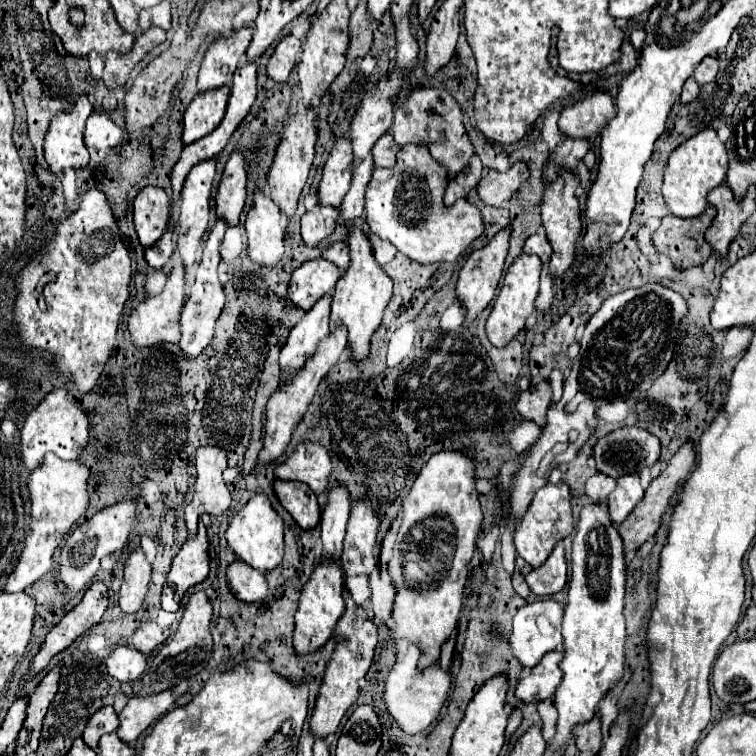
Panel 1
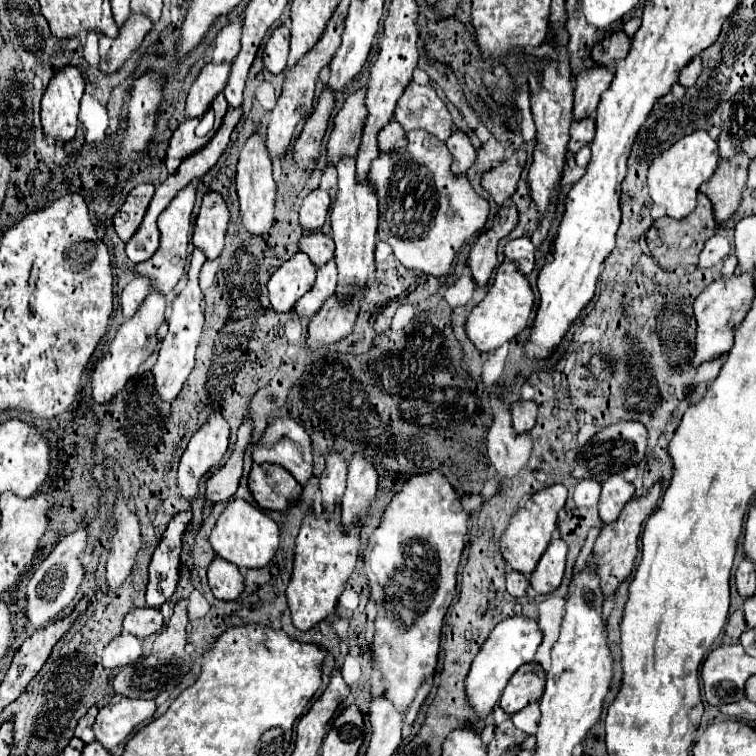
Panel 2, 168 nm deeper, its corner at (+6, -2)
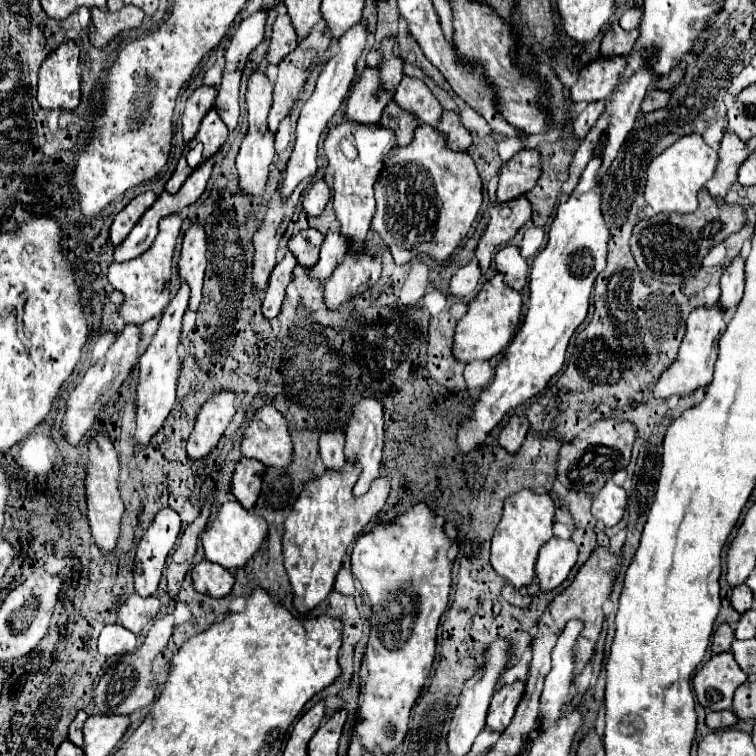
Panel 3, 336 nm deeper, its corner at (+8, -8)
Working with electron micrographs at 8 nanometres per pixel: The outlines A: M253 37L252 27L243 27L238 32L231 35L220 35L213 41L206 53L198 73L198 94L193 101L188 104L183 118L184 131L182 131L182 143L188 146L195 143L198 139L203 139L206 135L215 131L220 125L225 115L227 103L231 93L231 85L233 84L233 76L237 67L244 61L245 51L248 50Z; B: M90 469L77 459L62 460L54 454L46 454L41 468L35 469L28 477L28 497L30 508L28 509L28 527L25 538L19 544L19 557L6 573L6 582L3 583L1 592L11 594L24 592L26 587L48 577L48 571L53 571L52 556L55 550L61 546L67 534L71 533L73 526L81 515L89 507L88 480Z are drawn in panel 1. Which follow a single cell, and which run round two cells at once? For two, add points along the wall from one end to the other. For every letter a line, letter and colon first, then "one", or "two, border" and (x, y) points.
A: two, border (230, 86), (218, 86), (215, 89), (206, 90), (198, 94)
B: one

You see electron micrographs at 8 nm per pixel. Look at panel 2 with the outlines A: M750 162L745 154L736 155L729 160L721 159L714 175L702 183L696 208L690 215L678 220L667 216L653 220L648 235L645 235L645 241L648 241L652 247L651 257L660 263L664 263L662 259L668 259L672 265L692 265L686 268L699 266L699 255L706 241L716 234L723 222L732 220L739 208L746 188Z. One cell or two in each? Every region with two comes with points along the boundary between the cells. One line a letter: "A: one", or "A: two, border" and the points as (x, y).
A: two, border (699, 192), (711, 203), (713, 218), (718, 226)

